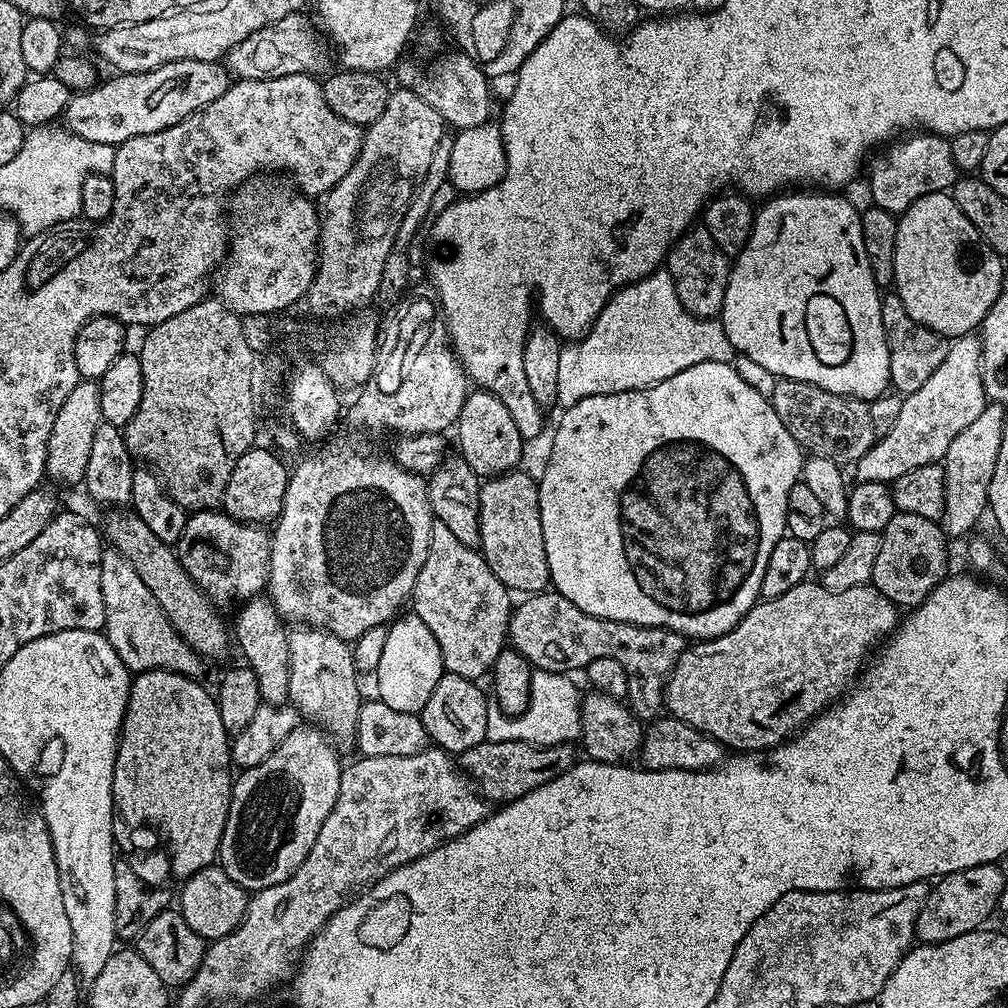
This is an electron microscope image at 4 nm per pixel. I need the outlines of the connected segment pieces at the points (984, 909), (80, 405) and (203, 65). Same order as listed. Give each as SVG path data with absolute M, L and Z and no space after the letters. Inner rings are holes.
M999 863L970 866L966 870L939 877L931 885L926 902L918 914L915 939L920 944L937 944L987 925L984 923L992 911L997 911L1002 888L1006 883L1006 877L1000 867Z
M77 379L74 390L62 402L58 418L54 418L54 430L50 430L48 461L44 467L47 479L65 480L68 484L79 485L86 474L86 462L90 462L90 449L94 443L94 433L102 423L102 398L100 385L96 380Z
M215 60L170 62L149 72L122 72L113 77L88 92L73 95L62 117L69 132L86 138L86 142L119 146L135 136L158 134L158 130L190 118L202 106L210 106L214 98L222 98L230 83L227 67Z

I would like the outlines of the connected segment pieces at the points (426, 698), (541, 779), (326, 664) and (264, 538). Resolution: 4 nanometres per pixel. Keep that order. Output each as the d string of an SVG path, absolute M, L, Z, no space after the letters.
M400 614L387 625L386 646L383 647L382 658L374 673L376 679L375 695L386 706L393 710L414 712L419 714L430 702L430 694L434 694L434 686L444 677L442 650L438 650L438 642L434 634L422 618L415 614Z
M487 739L459 753L458 764L485 800L507 802L530 794L530 790L538 790L538 786L546 786L546 782L558 778L558 774L570 770L578 760L578 752L576 756L574 749L572 744L531 744L521 740L494 742Z
M300 626L289 631L291 707L309 725L323 730L337 745L356 743L356 727L362 703L360 684L356 681L358 669L352 657L349 641L338 638L323 628Z
M223 510L194 512L178 545L178 555L186 574L216 605L225 610L265 591L268 582L270 536L259 524L242 524Z

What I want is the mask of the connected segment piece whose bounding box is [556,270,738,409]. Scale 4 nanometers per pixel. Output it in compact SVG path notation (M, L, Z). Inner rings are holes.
M657 270L612 293L592 329L581 340L573 340L561 347L556 404L561 409L566 409L582 402L582 398L649 388L658 382L666 382L666 378L674 378L674 374L682 374L682 370L690 370L690 366L698 366L698 362L732 364L737 356L719 319L701 320L690 315L678 298L676 278L666 270Z

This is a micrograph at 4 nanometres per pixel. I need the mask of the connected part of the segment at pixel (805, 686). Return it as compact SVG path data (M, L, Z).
M805 582L794 586L794 590L786 590L786 594L778 594L778 598L761 599L726 635L693 643L693 648L692 645L685 647L684 653L678 658L671 679L668 680L668 687L664 690L664 702L667 711L672 711L669 713L675 719L694 726L700 732L705 732L707 736L713 736L715 740L724 745L725 749L739 750L741 753L746 753L764 752L767 749L778 747L784 741L792 739L801 728L808 725L815 716L819 716L824 709L830 708L837 703L853 687L854 681L861 675L862 669L869 659L868 651L872 647L875 649L881 641L896 631L898 627L898 616L896 620L898 608L897 605L890 602L890 598L886 598L886 594L882 594L871 582L862 586L853 586L850 590L838 590L837 592L826 590L823 583L812 583Z

